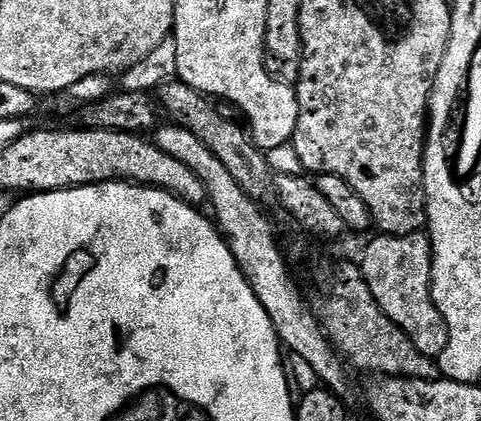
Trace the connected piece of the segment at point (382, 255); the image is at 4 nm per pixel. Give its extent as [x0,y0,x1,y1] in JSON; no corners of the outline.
[360,232,448,358]

